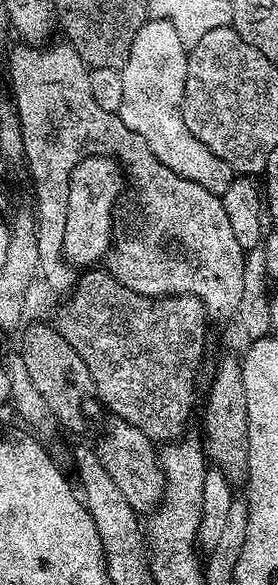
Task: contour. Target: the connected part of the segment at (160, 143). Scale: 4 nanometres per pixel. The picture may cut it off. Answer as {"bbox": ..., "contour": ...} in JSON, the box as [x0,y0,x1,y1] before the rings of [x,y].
{"bbox":[118,18,234,196],"contour":[[[161,18],[145,22],[138,36],[134,36],[130,56],[120,71],[122,104],[118,113],[126,128],[138,132],[138,136],[150,144],[150,152],[154,152],[166,168],[178,172],[178,176],[186,180],[194,180],[194,184],[202,184],[202,188],[211,194],[222,196],[226,188],[230,188],[234,172],[226,160],[214,156],[214,152],[210,152],[210,148],[199,142],[190,128],[186,128],[184,89],[187,63],[188,50],[178,32],[174,32],[174,24]]]}

